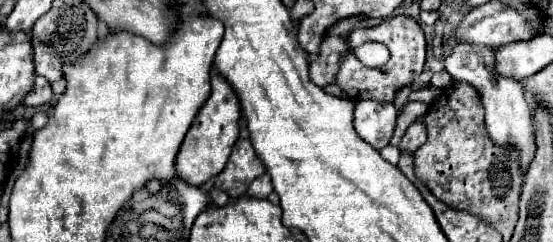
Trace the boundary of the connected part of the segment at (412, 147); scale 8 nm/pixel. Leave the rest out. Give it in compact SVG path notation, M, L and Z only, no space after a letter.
M416 119L402 137L400 149L408 149L410 153L414 153L420 145L424 145L424 141L426 141L426 125L422 119Z

